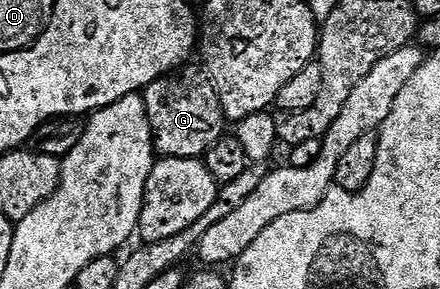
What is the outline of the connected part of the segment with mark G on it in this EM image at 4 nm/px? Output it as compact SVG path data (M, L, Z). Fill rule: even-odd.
M186 65L176 73L170 73L161 79L151 81L151 85L147 85L144 89L145 109L153 134L153 146L158 156L171 159L201 159L205 150L215 141L219 141L226 130L227 120L213 83L200 66L193 66Z

